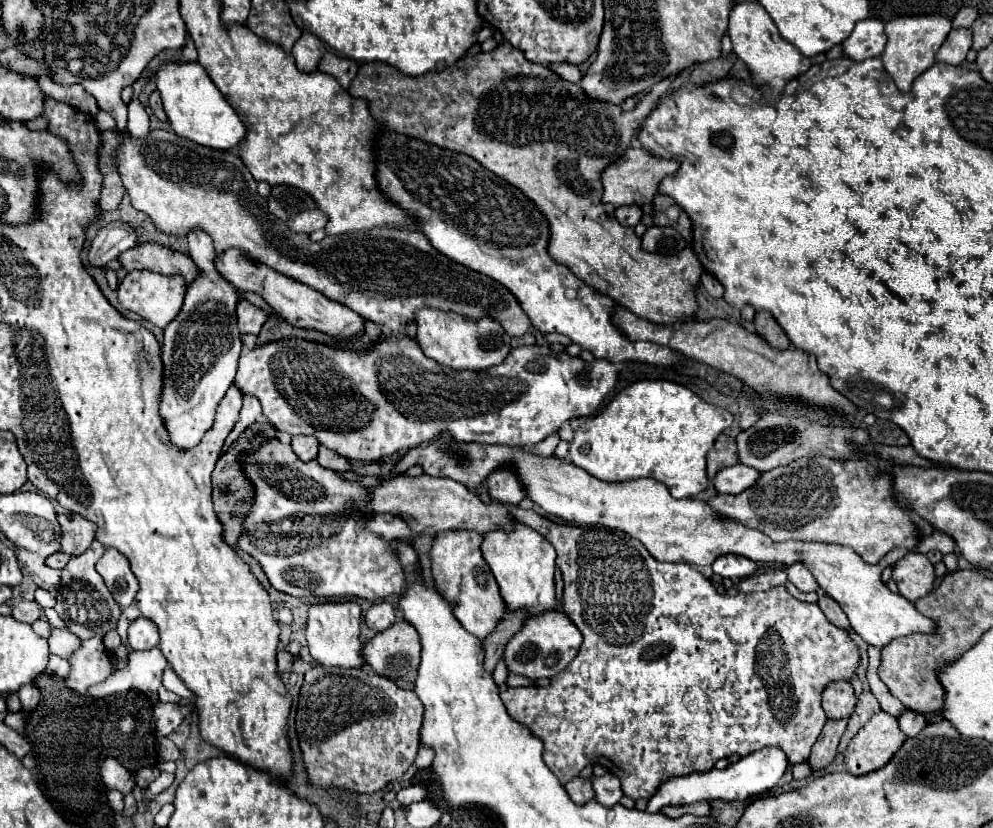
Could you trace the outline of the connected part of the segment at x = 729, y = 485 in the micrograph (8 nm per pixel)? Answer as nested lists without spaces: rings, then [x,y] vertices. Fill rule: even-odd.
[[[732,465],[728,469],[722,469],[716,475],[714,487],[718,493],[732,493],[738,495],[746,489],[750,489],[760,479],[760,471],[752,469],[748,465]]]

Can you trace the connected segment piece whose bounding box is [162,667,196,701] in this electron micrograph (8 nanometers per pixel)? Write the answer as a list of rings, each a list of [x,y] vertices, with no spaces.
[[[170,667],[164,671],[162,685],[164,685],[168,691],[172,691],[172,693],[176,693],[176,695],[188,699],[188,701],[196,701],[196,695],[194,695],[192,691],[188,691],[188,687],[184,685],[184,681],[182,681]]]

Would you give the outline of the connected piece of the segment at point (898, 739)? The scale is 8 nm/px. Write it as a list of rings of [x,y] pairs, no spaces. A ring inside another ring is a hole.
[[[878,711],[850,741],[844,751],[844,763],[852,775],[866,775],[884,767],[904,745],[906,737],[898,719]]]

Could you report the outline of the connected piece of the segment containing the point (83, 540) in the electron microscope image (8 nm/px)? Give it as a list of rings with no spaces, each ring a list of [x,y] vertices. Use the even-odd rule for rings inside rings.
[[[60,513],[58,521],[62,525],[62,551],[68,555],[84,553],[94,541],[98,527],[76,513]]]

